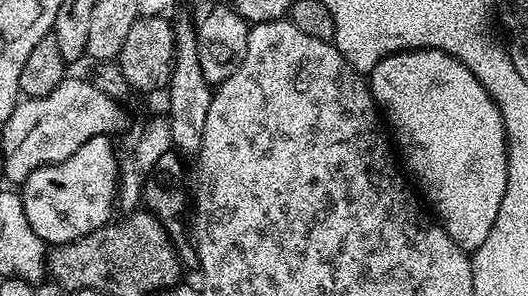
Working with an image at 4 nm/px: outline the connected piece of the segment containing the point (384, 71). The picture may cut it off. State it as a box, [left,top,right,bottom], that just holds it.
[368,50,508,250]

